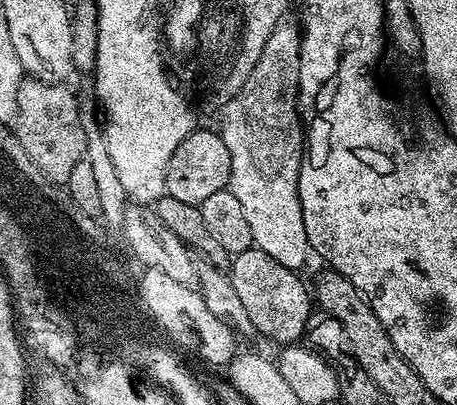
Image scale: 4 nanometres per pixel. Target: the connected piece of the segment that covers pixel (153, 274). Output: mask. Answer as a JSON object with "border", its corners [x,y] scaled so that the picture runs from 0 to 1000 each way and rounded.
{"border":[[[322,657],[313,669],[319,672],[302,689],[311,753],[324,775],[344,785],[357,820],[400,849],[418,849],[444,899],[501,899],[516,874],[516,820],[497,798],[481,793],[481,783],[473,783],[473,773],[464,773],[455,753],[446,753],[442,721],[422,706],[383,694],[368,684],[368,674],[350,674],[350,664],[339,659]]]}

